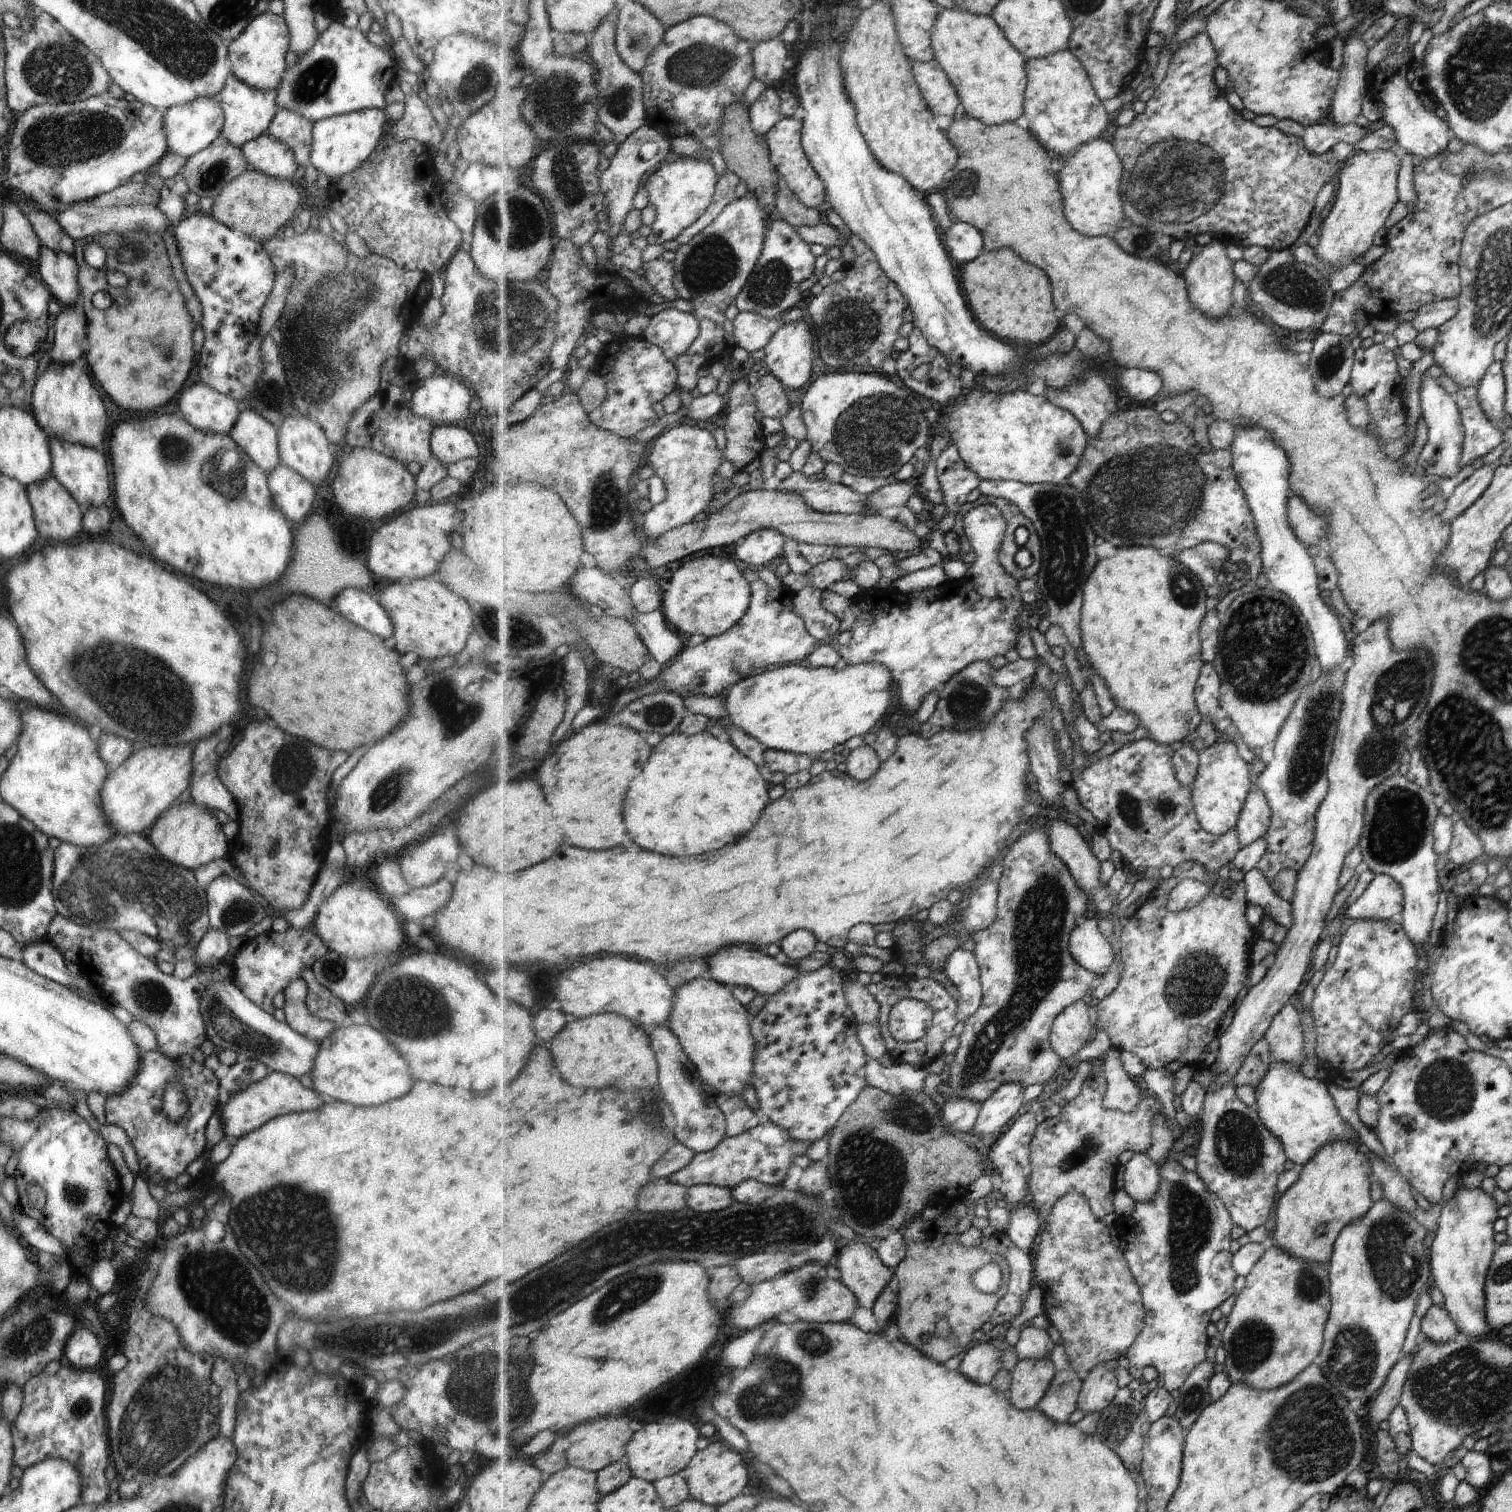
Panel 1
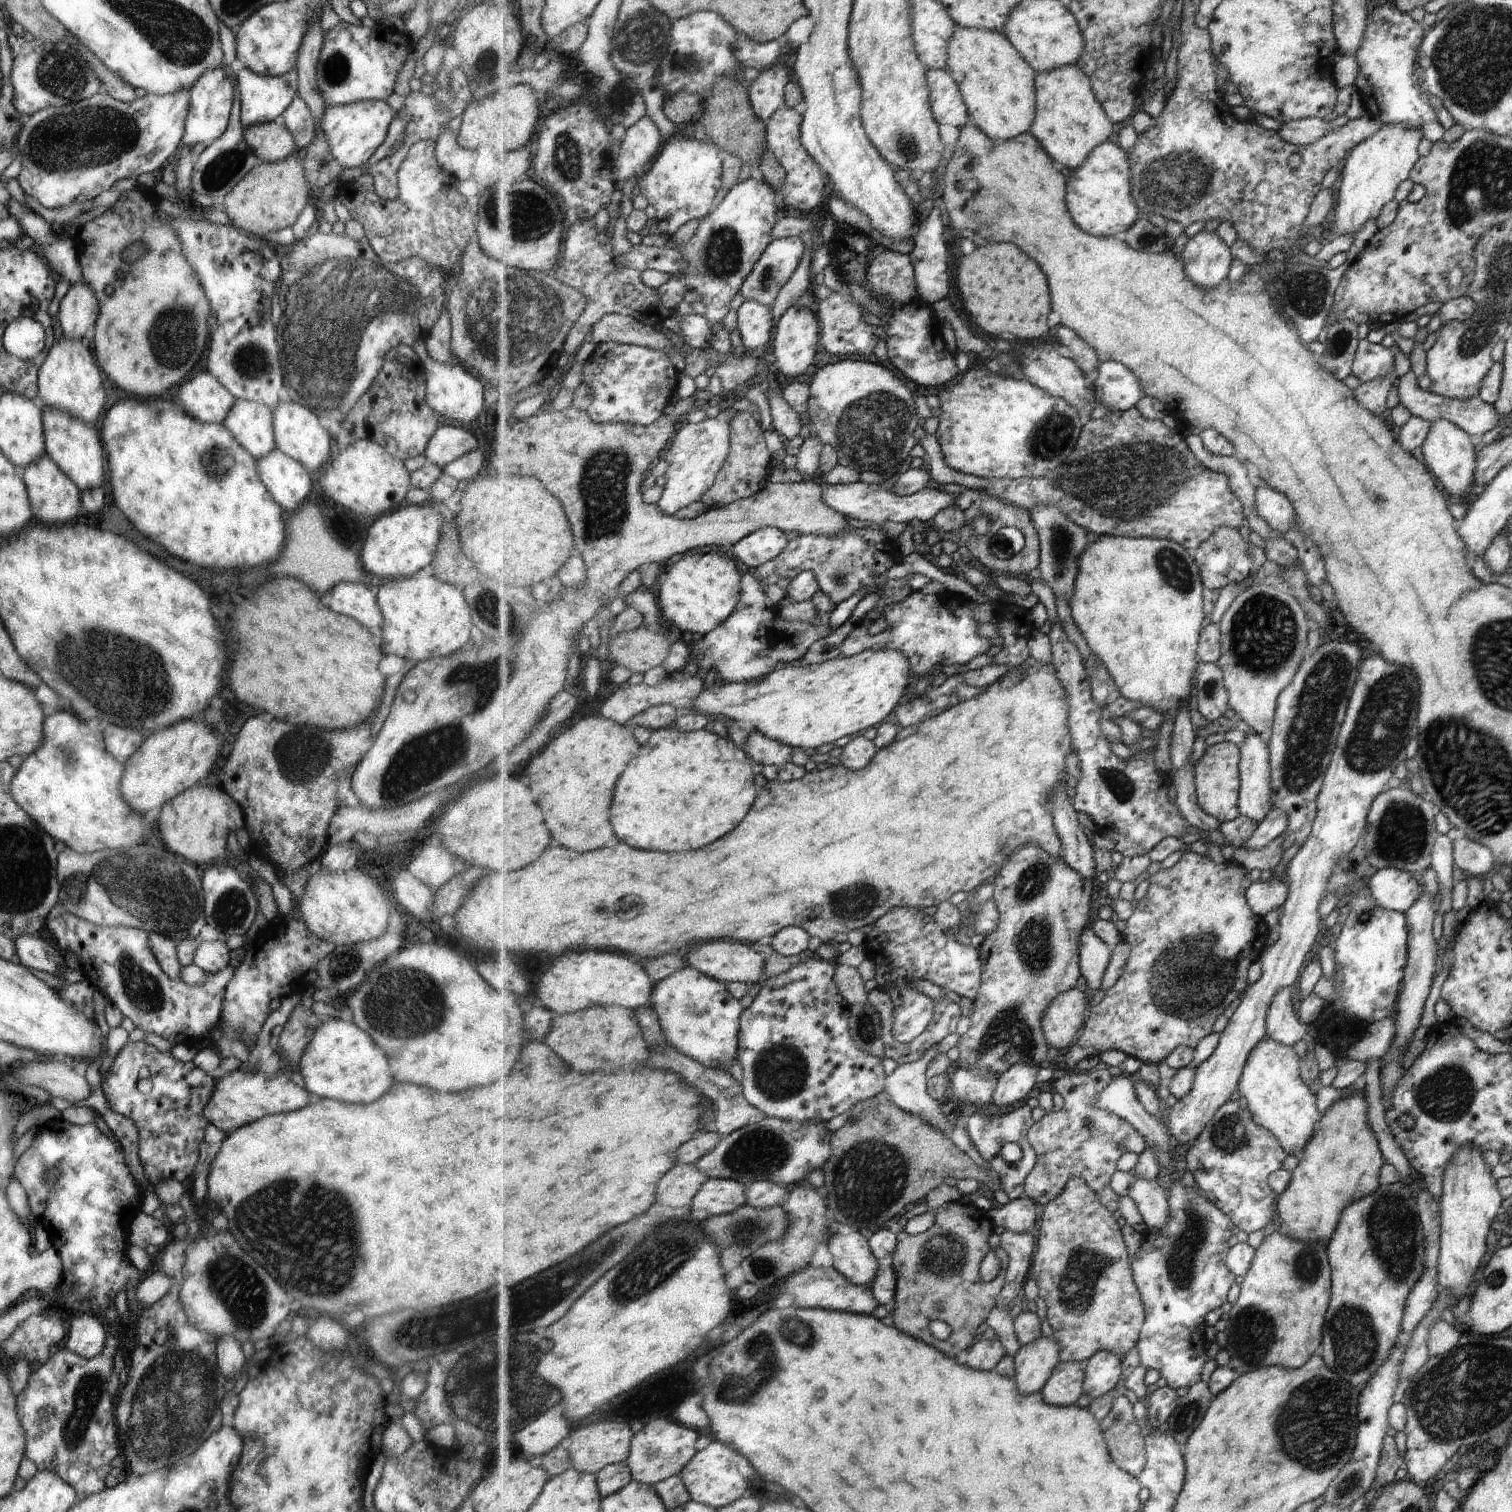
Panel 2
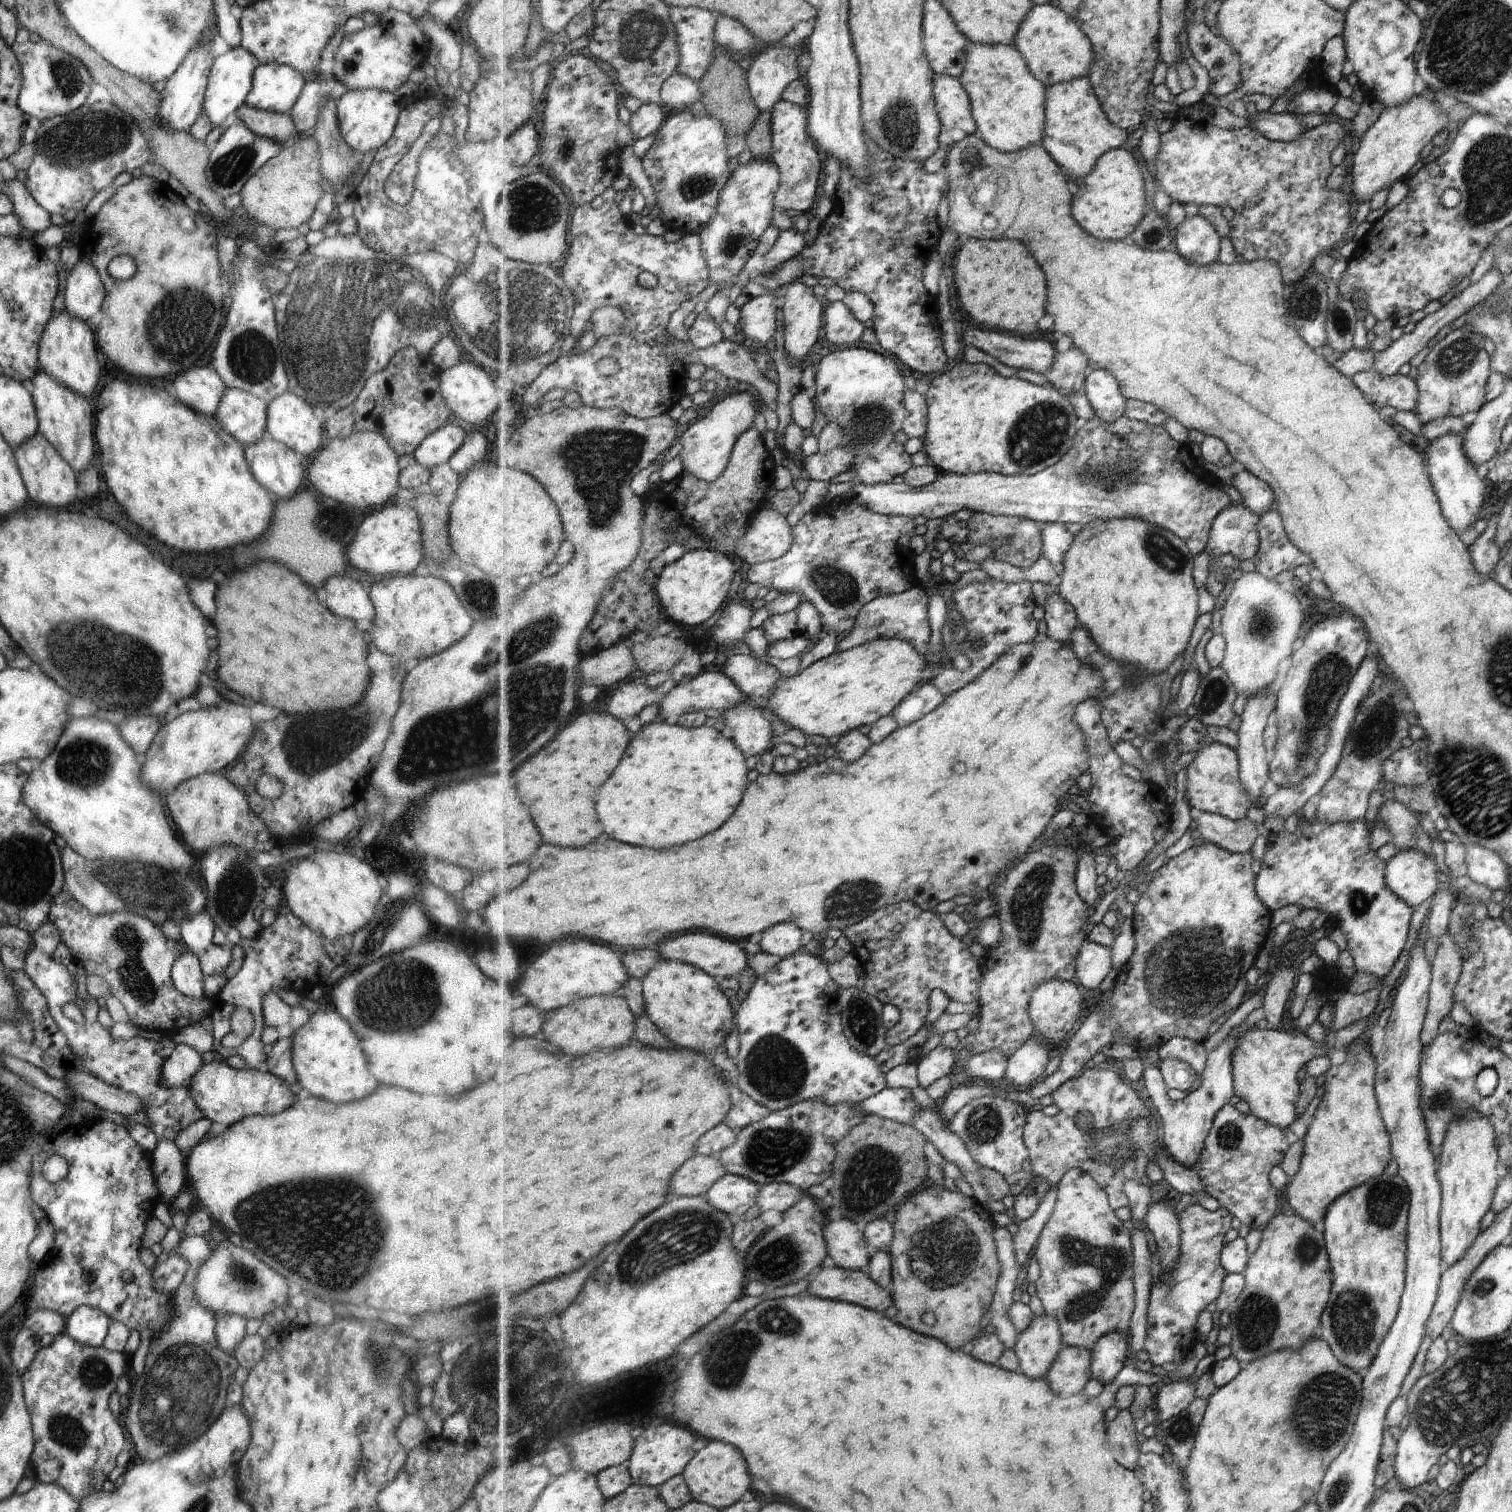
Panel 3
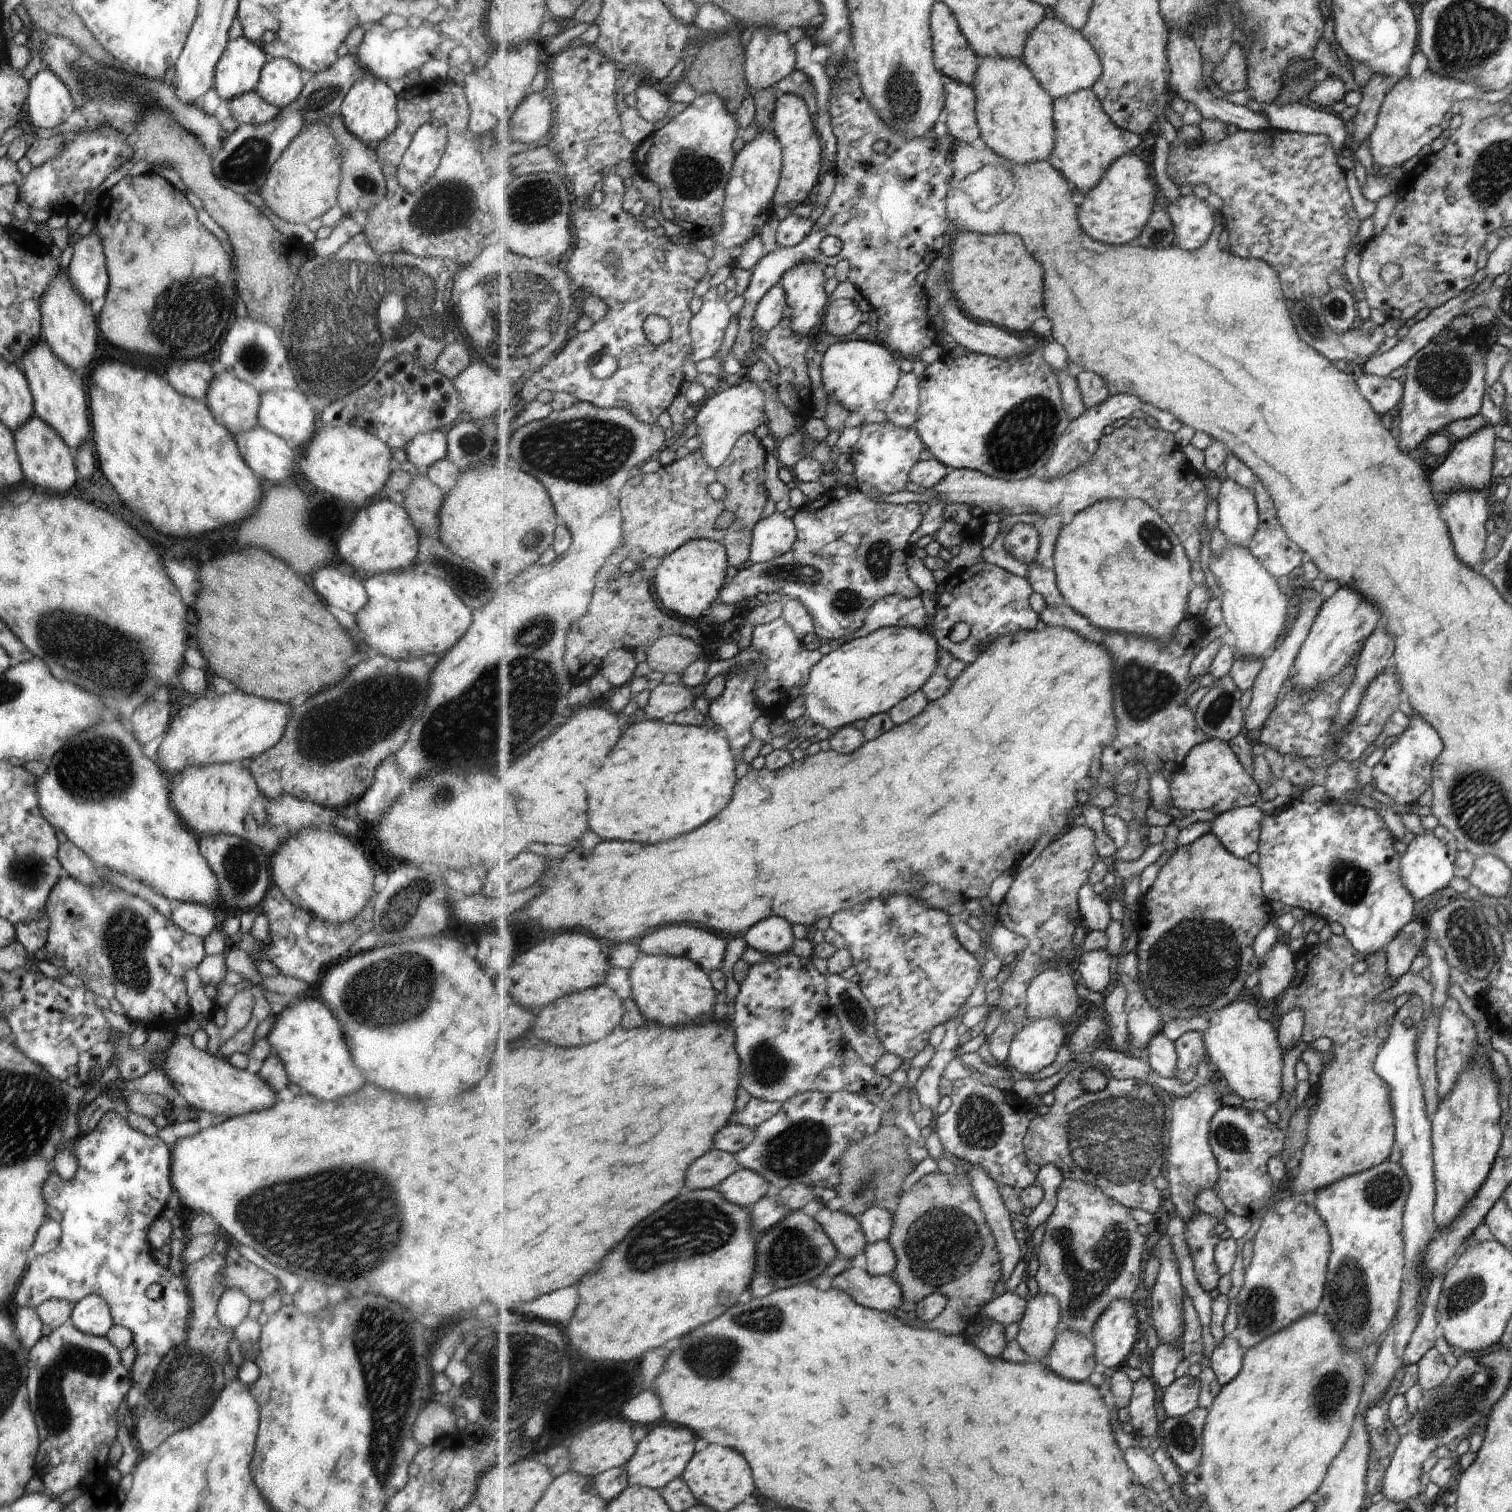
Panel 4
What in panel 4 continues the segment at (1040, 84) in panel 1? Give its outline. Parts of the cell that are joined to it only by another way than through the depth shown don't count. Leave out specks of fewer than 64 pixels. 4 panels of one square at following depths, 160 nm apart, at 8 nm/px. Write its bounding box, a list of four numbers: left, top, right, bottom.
[1050,89,1144,192]

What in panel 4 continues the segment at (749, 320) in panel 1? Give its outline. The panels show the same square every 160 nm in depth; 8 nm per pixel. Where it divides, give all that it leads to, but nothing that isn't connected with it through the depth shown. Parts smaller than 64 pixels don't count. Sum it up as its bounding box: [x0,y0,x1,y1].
[755,284,789,332]

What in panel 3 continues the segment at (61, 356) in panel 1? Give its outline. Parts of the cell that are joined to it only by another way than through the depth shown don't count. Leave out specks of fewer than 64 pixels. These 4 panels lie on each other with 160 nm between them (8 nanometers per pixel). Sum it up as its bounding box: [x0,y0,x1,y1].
[65,254,105,321]

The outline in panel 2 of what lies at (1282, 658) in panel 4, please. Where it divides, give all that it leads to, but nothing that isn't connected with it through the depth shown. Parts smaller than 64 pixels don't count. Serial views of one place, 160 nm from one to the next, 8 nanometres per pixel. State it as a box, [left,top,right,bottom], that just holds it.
[1240,728,1275,821]

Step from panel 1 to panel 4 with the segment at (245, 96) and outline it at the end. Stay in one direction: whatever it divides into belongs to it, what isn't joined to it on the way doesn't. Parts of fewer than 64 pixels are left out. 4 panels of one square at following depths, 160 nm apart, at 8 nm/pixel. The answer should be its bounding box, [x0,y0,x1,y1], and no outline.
[255,57,304,109]

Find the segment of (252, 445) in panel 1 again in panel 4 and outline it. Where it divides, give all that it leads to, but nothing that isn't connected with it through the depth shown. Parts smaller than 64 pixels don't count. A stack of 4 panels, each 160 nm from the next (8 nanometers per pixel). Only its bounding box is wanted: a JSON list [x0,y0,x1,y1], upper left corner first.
[204,367,261,434]

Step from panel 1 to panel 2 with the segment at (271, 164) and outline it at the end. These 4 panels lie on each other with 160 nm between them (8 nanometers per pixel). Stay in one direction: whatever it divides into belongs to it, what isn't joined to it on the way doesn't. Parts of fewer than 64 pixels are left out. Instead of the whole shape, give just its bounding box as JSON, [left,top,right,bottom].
[244,120,298,163]

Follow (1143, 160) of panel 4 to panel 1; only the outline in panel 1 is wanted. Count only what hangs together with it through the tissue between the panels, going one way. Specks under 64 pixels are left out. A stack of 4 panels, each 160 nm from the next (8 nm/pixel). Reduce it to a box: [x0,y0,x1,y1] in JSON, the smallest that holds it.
[1060,139,1128,239]

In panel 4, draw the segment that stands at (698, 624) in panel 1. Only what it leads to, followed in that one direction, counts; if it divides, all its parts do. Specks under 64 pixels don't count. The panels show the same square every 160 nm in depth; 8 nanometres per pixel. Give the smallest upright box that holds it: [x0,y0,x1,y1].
[654,539,730,620]

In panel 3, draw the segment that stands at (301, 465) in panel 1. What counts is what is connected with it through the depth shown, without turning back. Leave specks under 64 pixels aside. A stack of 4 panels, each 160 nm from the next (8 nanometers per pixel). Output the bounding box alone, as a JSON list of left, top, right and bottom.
[266,390,324,460]

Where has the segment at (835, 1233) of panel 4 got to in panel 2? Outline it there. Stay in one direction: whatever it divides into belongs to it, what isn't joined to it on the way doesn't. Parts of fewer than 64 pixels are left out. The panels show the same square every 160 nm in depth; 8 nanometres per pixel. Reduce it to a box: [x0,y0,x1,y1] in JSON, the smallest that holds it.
[829,1230,881,1285]

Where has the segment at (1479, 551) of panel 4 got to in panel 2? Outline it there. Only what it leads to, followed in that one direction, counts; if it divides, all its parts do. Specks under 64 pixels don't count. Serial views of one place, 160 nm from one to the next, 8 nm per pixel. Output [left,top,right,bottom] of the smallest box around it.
[1421,419,1477,502]

